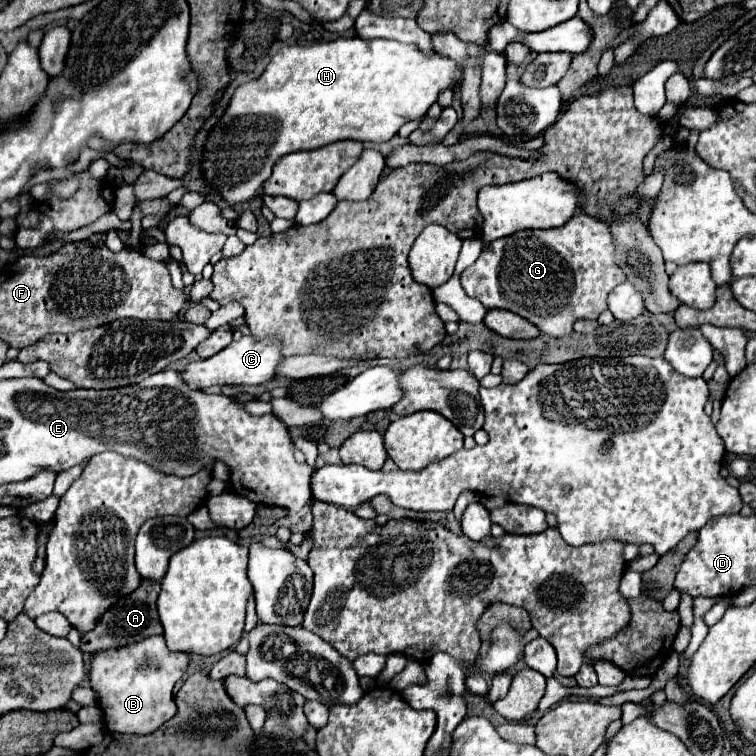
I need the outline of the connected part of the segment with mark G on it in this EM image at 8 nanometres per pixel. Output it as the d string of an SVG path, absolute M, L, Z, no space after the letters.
M576 213L570 221L556 229L534 229L520 231L516 235L492 241L482 255L462 273L462 287L468 297L478 299L486 309L508 309L516 315L534 323L544 335L564 337L572 333L578 319L598 319L602 311L608 309L610 291L626 283L626 273L614 261L614 239L608 223L588 217L586 213Z

